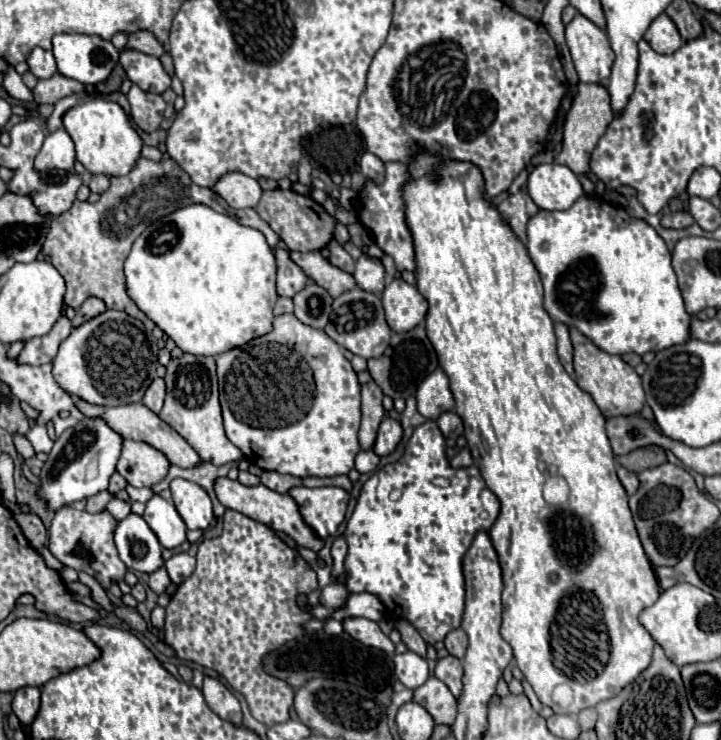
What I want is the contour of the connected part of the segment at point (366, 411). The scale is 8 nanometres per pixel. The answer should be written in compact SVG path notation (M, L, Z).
M370 380L362 386L362 426L360 426L360 448L372 450L378 434L378 426L384 420L382 390Z

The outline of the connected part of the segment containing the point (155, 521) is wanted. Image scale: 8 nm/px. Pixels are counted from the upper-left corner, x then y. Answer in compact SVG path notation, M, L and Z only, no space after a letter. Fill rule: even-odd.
M154 494L146 502L144 520L152 528L152 532L158 536L162 548L178 548L186 540L186 524L180 518L174 502L164 500L162 496Z

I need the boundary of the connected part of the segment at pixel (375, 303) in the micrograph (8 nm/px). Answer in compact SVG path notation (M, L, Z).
M358 286L340 294L334 304L332 304L332 314L330 314L330 322L324 328L324 332L342 348L350 350L356 356L362 358L378 358L380 354L384 354L384 350L388 348L390 342L390 328L384 320L384 310L380 304L380 298L376 294L370 294L366 290L360 290Z

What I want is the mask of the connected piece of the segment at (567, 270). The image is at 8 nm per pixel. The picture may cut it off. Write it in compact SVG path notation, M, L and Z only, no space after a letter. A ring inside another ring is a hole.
M588 194L580 196L572 208L562 210L562 212L548 212L548 210L540 210L534 218L530 218L528 222L528 254L540 274L542 286L544 286L544 308L548 310L548 314L552 316L552 320L556 322L564 322L570 328L578 328L584 336L588 336L598 348L602 348L608 354L628 354L628 352L636 352L636 354L646 354L646 352L660 352L668 346L676 346L676 344L684 344L690 340L690 322L692 316L688 314L686 306L684 306L684 298L680 294L678 282L676 282L676 274L672 270L672 262L670 262L670 250L666 248L664 240L654 232L654 228L650 228L646 222L632 218L624 208L616 208L608 202L598 202L598 198L592 198Z

